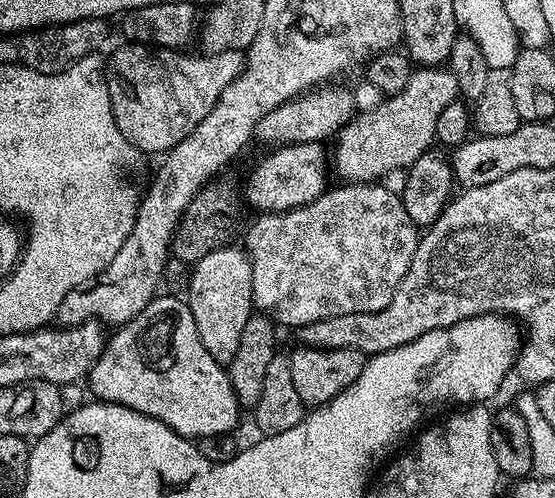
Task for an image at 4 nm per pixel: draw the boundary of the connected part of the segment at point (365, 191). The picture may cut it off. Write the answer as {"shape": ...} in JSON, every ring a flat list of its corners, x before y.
{"shape":[[345,182,340,185,342,188,330,187,309,204,300,205,297,208,288,208,285,212,266,212,258,215,256,217,258,220,246,230,245,244,243,243,243,251,251,262,251,290,253,291,252,302,254,309,258,313,268,316,270,320,278,325,286,324,290,330,296,330,302,324,319,322,323,318,331,318,339,314,378,312,388,306,397,292,399,282,403,282,403,278,411,266,411,258,415,258,419,228,416,224,413,224,407,214,407,210,404,209,402,197,396,191,393,193,391,189,384,188,383,185,384,183,381,182,371,184]]}

